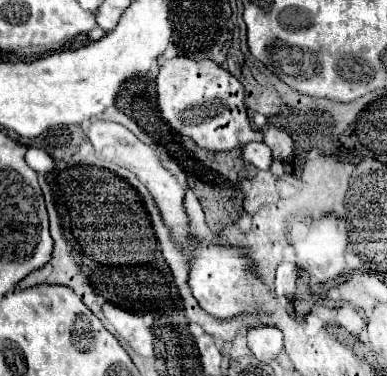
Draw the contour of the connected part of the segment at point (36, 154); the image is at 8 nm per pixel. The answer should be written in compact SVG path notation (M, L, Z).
M29 147L27 153L27 163L37 171L37 173L49 173L53 171L53 159L43 151L43 149L37 149L37 147Z

